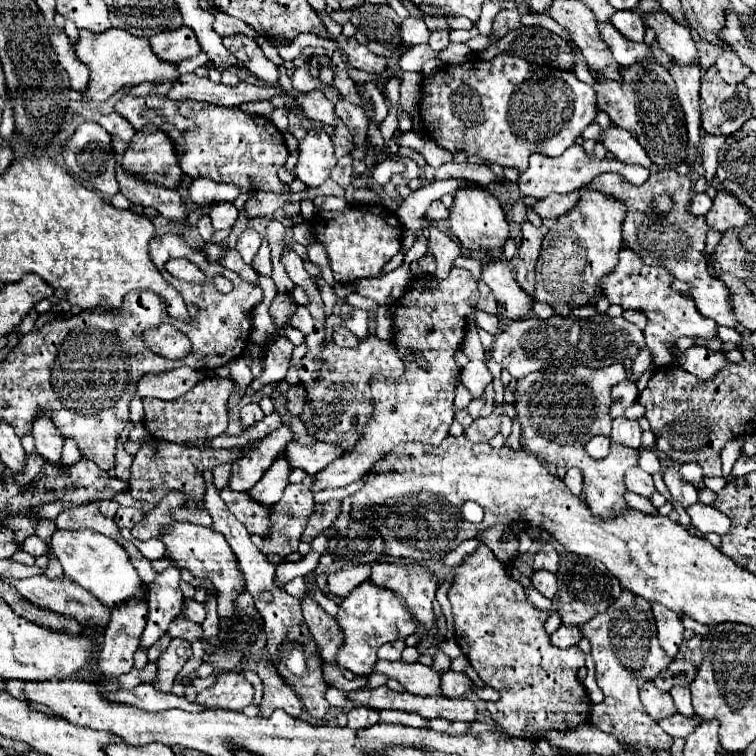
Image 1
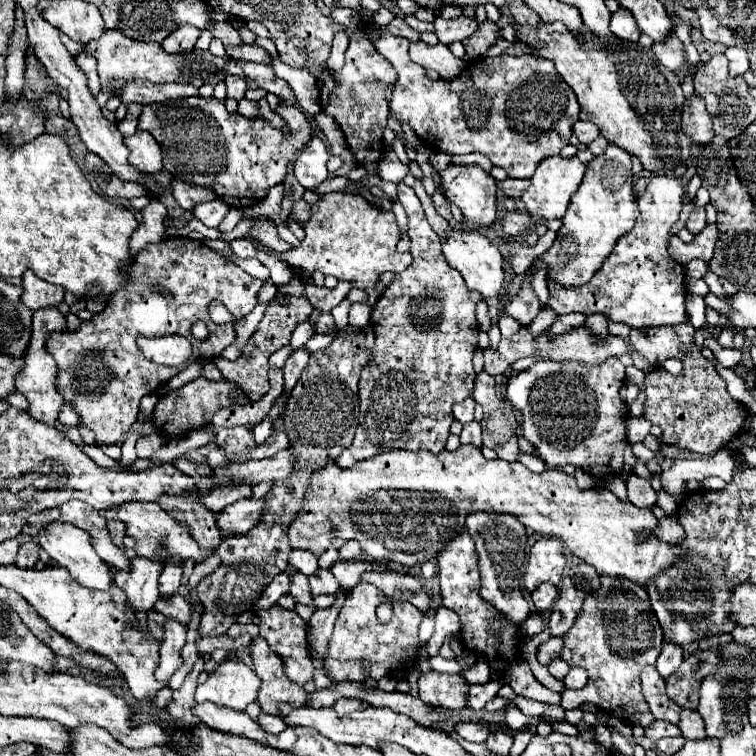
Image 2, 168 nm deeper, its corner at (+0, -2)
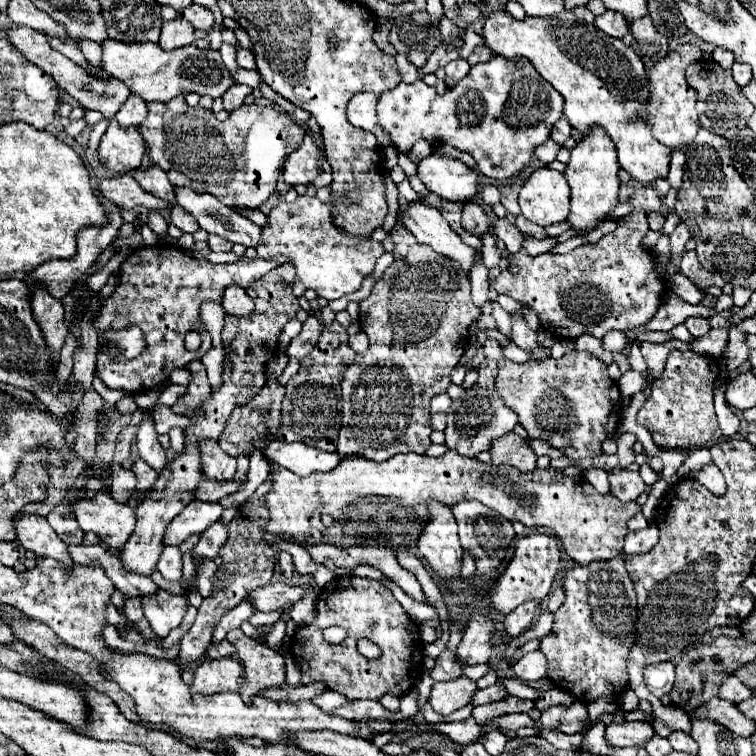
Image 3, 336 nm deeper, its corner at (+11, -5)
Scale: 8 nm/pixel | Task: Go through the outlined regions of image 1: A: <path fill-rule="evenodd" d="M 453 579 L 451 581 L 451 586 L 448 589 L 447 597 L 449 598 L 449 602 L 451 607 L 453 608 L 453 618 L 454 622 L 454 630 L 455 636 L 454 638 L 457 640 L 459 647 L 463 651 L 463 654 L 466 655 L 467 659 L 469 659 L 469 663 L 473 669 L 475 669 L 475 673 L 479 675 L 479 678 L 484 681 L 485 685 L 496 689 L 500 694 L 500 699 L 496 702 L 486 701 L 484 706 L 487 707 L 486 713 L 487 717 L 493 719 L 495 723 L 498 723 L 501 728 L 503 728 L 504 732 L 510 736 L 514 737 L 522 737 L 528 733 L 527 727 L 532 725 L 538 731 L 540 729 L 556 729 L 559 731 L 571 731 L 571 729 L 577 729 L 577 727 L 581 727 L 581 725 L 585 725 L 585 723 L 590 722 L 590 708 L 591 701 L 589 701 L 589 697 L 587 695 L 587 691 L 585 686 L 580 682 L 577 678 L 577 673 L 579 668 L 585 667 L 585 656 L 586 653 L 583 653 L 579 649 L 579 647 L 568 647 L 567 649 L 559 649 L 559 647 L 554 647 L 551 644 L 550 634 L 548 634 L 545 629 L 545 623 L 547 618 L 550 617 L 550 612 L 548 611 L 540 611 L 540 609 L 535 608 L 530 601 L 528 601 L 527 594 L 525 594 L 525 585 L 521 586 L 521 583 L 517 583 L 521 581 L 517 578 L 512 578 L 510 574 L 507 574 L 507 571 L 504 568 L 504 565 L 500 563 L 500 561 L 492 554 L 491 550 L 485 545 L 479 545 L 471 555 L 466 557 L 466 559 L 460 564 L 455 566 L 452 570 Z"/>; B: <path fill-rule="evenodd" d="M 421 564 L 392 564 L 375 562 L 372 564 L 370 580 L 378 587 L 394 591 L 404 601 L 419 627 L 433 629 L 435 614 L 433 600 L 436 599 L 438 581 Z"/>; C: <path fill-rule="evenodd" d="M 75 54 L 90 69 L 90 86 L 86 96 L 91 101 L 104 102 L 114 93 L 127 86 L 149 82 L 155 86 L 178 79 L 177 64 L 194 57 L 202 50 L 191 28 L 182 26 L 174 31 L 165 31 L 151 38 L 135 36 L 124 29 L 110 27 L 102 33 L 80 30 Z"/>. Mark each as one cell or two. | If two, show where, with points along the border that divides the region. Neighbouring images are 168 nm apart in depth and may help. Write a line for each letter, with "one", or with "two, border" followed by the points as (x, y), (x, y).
A: one
B: one
C: two, border (149, 38), (150, 48), (156, 54), (164, 60), (176, 64)

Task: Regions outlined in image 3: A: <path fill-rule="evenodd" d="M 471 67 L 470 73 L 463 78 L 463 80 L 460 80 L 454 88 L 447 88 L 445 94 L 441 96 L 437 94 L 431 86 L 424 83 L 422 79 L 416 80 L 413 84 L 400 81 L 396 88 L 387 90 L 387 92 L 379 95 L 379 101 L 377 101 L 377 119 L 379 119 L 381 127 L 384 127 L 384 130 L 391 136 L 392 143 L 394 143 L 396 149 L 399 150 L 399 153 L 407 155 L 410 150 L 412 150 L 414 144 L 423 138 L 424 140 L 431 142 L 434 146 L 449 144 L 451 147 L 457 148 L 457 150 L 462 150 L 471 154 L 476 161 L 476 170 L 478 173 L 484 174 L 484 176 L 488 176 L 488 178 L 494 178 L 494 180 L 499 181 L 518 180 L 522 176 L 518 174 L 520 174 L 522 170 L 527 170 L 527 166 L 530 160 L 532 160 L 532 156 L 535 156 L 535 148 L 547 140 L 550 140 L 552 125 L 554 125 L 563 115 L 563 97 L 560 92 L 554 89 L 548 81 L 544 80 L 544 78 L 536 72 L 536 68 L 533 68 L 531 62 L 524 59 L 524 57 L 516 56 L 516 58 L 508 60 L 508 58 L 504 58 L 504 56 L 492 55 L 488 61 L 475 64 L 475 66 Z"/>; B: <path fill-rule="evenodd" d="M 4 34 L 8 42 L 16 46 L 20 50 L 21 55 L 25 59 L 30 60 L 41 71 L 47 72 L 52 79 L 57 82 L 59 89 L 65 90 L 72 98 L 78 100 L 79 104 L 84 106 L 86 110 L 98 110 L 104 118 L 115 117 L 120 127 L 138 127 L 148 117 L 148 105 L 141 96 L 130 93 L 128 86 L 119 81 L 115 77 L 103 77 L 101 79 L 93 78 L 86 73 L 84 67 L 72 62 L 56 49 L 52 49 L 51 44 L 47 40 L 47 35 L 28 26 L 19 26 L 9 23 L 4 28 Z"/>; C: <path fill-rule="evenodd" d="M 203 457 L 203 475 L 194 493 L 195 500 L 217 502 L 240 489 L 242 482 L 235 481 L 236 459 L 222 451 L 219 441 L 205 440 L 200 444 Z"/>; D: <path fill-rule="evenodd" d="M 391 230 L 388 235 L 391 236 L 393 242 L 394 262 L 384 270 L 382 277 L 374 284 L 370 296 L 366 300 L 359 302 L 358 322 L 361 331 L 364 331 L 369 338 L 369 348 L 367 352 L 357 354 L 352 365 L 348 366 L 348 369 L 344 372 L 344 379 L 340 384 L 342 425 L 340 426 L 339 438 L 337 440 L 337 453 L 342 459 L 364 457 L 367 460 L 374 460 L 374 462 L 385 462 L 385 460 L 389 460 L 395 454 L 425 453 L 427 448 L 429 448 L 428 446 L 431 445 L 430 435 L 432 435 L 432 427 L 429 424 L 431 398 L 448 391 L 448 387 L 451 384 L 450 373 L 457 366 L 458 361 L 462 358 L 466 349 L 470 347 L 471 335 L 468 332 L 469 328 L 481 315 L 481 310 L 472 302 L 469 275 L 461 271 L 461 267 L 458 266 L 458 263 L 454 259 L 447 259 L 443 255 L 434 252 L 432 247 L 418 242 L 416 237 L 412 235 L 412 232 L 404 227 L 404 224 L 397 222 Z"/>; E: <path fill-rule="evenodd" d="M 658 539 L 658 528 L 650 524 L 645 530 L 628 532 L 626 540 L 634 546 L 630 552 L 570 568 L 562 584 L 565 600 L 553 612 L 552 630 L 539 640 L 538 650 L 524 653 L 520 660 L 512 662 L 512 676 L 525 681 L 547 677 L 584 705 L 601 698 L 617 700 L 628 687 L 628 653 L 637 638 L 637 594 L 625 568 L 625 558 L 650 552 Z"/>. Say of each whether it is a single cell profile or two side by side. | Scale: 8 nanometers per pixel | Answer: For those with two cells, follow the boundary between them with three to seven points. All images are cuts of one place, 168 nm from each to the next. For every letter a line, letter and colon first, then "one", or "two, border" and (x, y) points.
A: one
B: two, border (130, 93), (126, 101), (115, 113), (115, 116)
C: two, border (203, 475), (214, 480), (233, 479)
D: one
E: two, border (539, 648), (546, 661), (547, 676)

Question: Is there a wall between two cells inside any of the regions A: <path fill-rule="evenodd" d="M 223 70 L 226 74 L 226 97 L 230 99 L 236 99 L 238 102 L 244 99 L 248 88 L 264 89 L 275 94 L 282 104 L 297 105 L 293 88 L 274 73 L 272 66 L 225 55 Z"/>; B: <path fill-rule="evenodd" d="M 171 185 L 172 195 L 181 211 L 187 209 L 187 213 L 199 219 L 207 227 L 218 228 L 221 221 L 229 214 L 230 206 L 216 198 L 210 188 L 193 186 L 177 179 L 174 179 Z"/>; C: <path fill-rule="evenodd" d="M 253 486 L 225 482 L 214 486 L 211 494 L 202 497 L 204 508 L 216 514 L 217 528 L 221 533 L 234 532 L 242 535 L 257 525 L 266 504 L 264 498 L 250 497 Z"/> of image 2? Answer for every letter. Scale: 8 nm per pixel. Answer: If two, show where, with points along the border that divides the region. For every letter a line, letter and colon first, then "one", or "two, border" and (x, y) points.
A: two, border (226, 74), (240, 76), (248, 87)
B: two, border (215, 198), (199, 202), (191, 210), (191, 213)
C: two, border (249, 497), (239, 498), (216, 514)

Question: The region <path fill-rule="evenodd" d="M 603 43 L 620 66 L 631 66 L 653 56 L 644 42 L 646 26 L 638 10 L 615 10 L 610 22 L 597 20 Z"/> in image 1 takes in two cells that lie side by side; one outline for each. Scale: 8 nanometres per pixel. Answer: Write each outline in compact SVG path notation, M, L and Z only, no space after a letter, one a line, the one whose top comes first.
M615 10L610 23L629 41L644 42L646 26L638 10Z
M597 20L597 26L600 38L620 66L631 66L653 56L651 47L645 42L629 41L610 22Z

